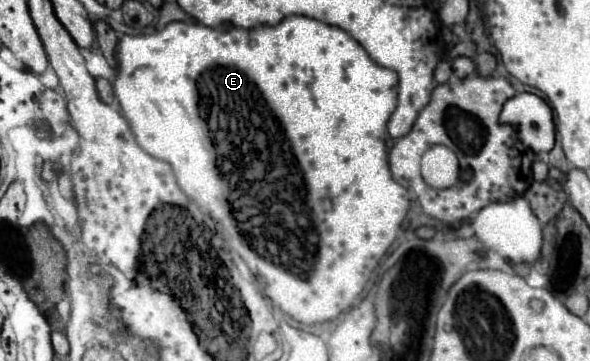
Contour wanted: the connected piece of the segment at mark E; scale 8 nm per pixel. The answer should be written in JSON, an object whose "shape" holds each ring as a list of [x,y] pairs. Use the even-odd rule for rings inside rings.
{"shape":[[[289,16],[277,26],[257,26],[253,30],[233,26],[217,30],[195,22],[171,22],[161,32],[149,36],[121,36],[113,90],[123,116],[133,128],[137,144],[153,158],[171,164],[181,190],[215,222],[225,246],[235,250],[247,262],[263,292],[279,310],[301,324],[321,324],[335,320],[341,312],[353,306],[375,266],[395,240],[409,210],[409,192],[393,180],[387,162],[387,122],[397,106],[397,74],[393,70],[377,66],[361,44],[357,44],[357,40],[353,40],[345,30],[307,16]],[[241,182],[247,184],[243,194]]]}

